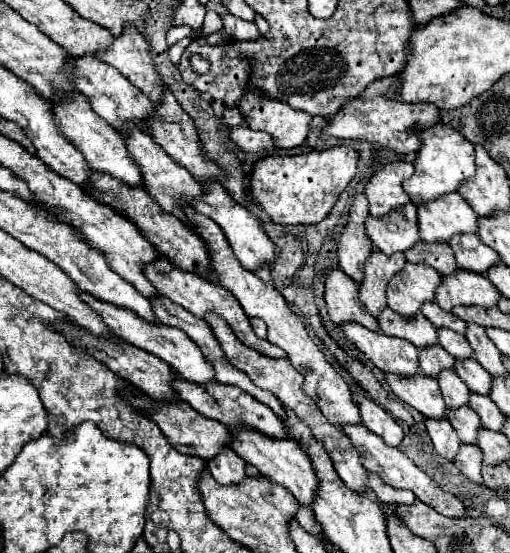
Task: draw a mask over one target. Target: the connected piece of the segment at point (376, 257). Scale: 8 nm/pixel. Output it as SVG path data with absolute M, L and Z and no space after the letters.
M379 250L371 252L371 258L365 262L365 278L359 284L359 298L369 310L369 314L377 316L385 306L385 288L393 274L397 274L405 264L405 254L383 254Z

